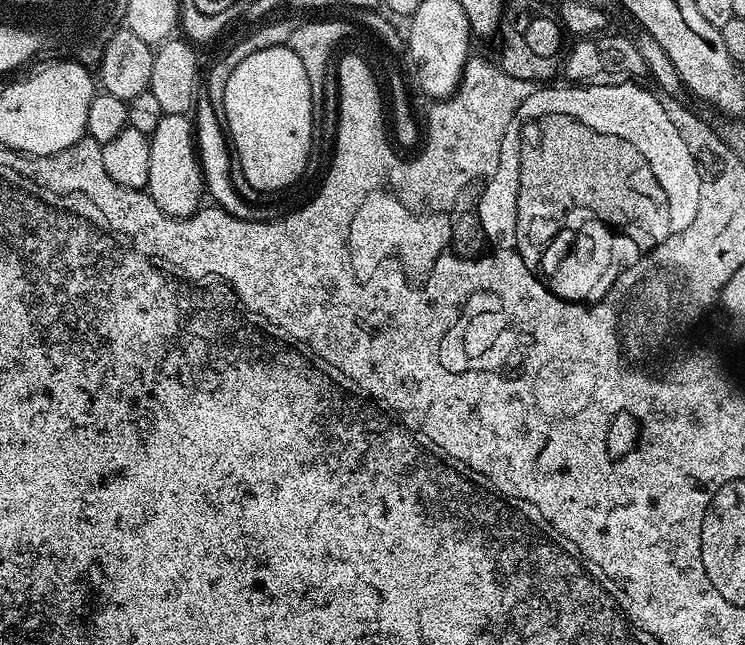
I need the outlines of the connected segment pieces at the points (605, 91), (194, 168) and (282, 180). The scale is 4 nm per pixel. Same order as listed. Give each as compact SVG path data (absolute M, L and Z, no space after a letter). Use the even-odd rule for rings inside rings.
M592 82L592 90L588 90L588 83L568 87L572 88L560 86L556 92L556 110L586 114L586 122L596 130L608 130L632 140L644 150L668 194L676 194L676 198L672 196L670 200L694 204L696 208L696 168L692 168L692 156L688 156L688 148L680 144L681 136L676 136L678 128L672 128L672 124L664 120L664 112L656 108L661 97L651 87L643 88L640 82ZM672 172L676 172L676 186Z
M163 115L150 135L150 178L146 191L168 216L192 216L200 211L206 191L194 139L194 124L188 116Z
M283 44L267 48L266 50L258 50L258 54L250 54L250 58L246 58L243 62L238 62L238 66L235 67L234 74L231 75L227 84L226 118L232 120L232 128L227 131L227 135L230 137L230 144L234 149L235 159L237 161L240 159L240 172L244 175L245 182L256 192L280 192L283 188L290 187L308 168L308 155L312 152L312 123L314 123L310 78L306 78L306 70L302 67L298 54L294 54L292 48Z

